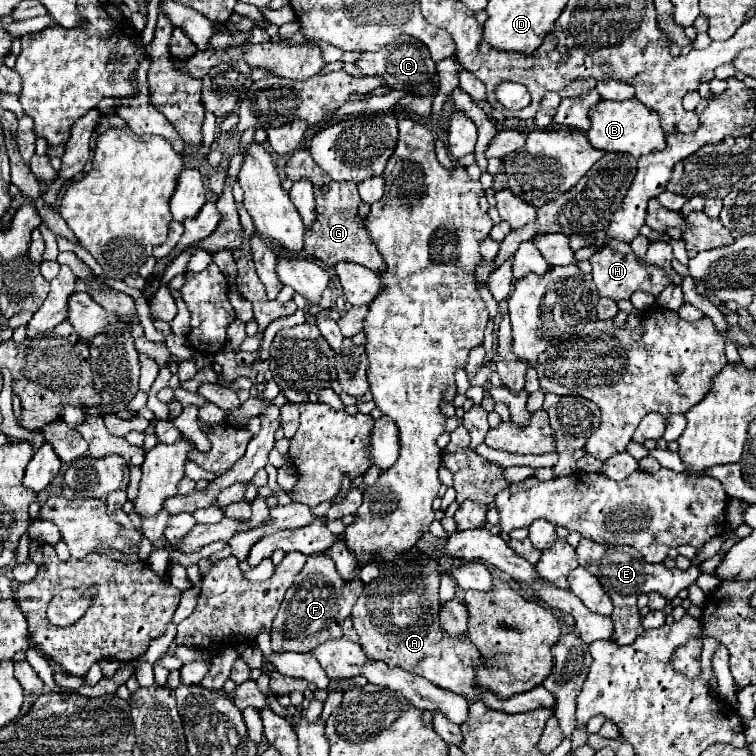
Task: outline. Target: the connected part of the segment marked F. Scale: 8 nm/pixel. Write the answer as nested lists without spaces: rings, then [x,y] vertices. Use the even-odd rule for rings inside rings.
[[[318,553],[310,555],[300,575],[296,575],[294,585],[286,591],[286,597],[280,605],[280,611],[272,623],[272,651],[274,653],[310,653],[320,643],[342,637],[342,623],[350,615],[352,605],[360,597],[362,585],[356,587],[352,583],[344,583],[338,575],[332,559],[328,555]]]

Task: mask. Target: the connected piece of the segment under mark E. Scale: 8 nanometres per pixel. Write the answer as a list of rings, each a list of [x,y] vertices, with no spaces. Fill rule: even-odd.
[[[590,539],[580,541],[580,545],[576,547],[576,555],[578,555],[578,563],[584,569],[592,571],[600,579],[602,587],[608,591],[608,595],[614,601],[614,611],[612,611],[614,635],[612,635],[612,641],[616,641],[618,645],[634,643],[636,637],[640,637],[644,633],[640,609],[636,605],[638,595],[658,591],[664,597],[676,597],[682,589],[686,589],[690,583],[694,583],[702,575],[700,561],[692,563],[688,569],[672,569],[670,571],[662,563],[656,563],[656,565],[646,563],[634,547],[608,547],[608,545],[598,545]]]

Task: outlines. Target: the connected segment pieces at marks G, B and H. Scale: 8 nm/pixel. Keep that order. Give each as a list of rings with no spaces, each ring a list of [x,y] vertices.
[[[296,149],[290,155],[290,159],[286,161],[286,169],[290,173],[290,181],[310,179],[314,185],[318,219],[316,219],[314,227],[304,233],[304,251],[326,265],[336,265],[340,261],[352,261],[352,263],[360,263],[376,273],[384,271],[384,259],[376,251],[372,237],[368,235],[368,231],[364,227],[364,217],[358,215],[360,197],[358,197],[356,183],[348,183],[348,181],[338,183],[338,181],[328,179],[328,175],[324,175],[324,171],[320,171],[320,167],[314,163],[308,149]]]
[[[636,97],[628,99],[628,101],[620,101],[620,103],[600,99],[598,105],[592,107],[590,129],[586,135],[592,143],[592,147],[596,147],[596,149],[614,151],[614,153],[628,153],[632,157],[642,157],[652,151],[662,151],[666,147],[666,135],[660,127],[658,113],[652,113]]]
[[[610,241],[604,251],[596,251],[590,257],[590,265],[592,265],[592,277],[594,283],[598,287],[598,293],[602,297],[610,297],[610,299],[630,299],[630,295],[634,291],[646,291],[652,295],[660,295],[668,285],[670,279],[666,277],[666,273],[658,267],[642,267],[632,251],[632,247],[628,243],[622,241]]]

